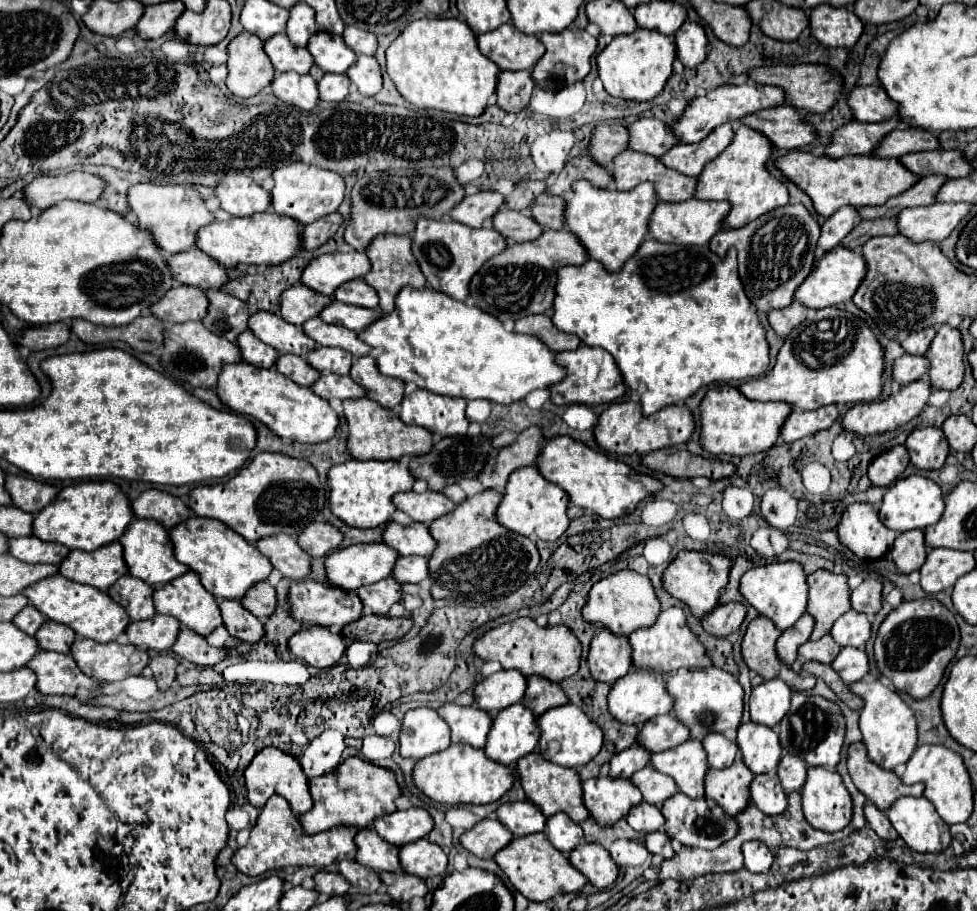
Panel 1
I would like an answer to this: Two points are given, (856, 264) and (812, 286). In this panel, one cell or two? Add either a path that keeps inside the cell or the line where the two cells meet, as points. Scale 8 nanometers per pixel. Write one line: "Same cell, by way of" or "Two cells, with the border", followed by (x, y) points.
Same cell, by way of (818, 278)

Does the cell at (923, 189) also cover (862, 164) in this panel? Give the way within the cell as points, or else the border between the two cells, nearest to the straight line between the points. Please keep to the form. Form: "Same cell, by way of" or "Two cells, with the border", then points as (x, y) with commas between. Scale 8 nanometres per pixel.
Two cells, with the border (857, 208), (882, 205), (891, 197), (901, 195), (901, 193), (910, 189), (919, 181), (919, 178)

